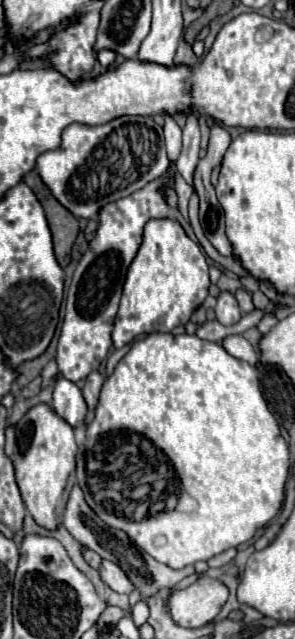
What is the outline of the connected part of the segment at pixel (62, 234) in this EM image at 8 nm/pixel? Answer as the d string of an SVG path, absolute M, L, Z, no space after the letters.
M36 170L28 172L24 176L24 182L30 184L30 188L38 196L38 200L40 200L44 212L46 212L48 226L50 226L52 238L54 238L54 254L56 254L56 260L58 260L58 264L62 268L66 268L68 262L70 262L72 244L74 244L74 240L76 240L76 236L80 232L78 220L70 212L66 212L66 208L62 208L62 204L58 204L58 200L54 200L54 196L42 184L40 176L36 174Z

